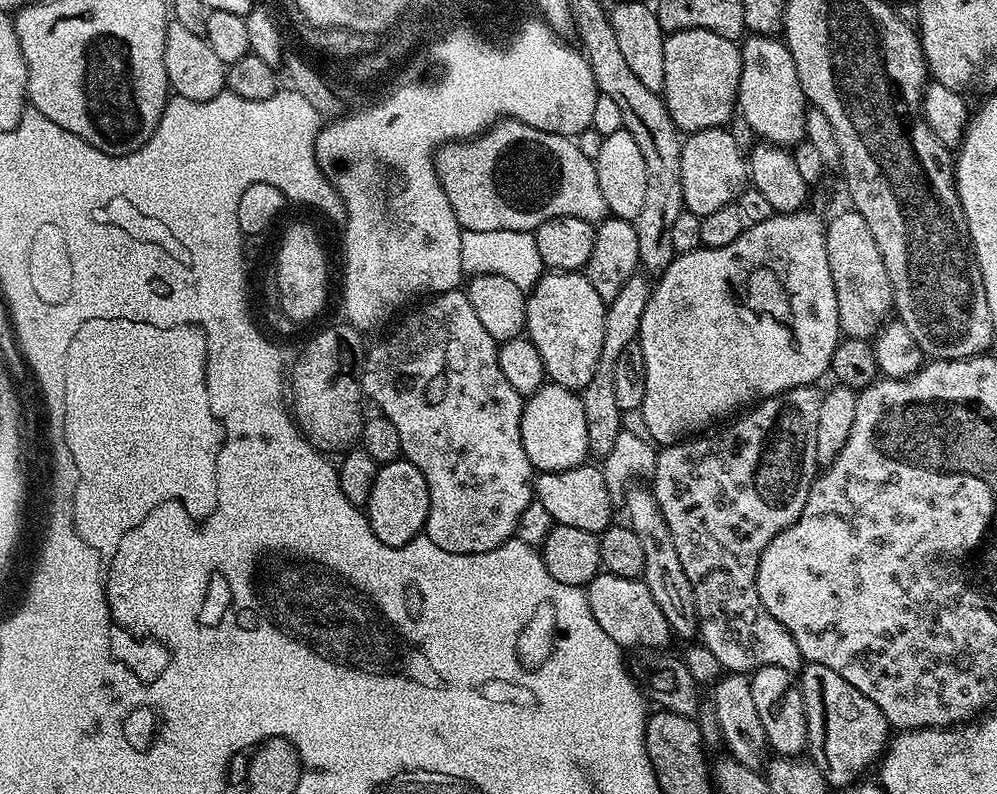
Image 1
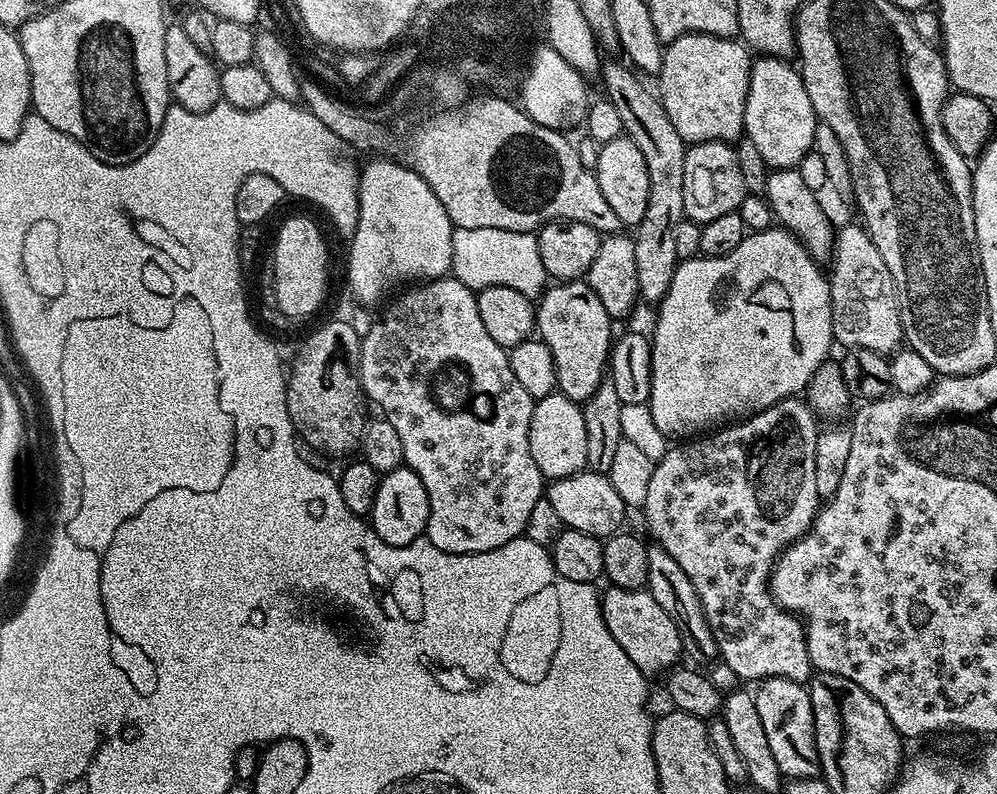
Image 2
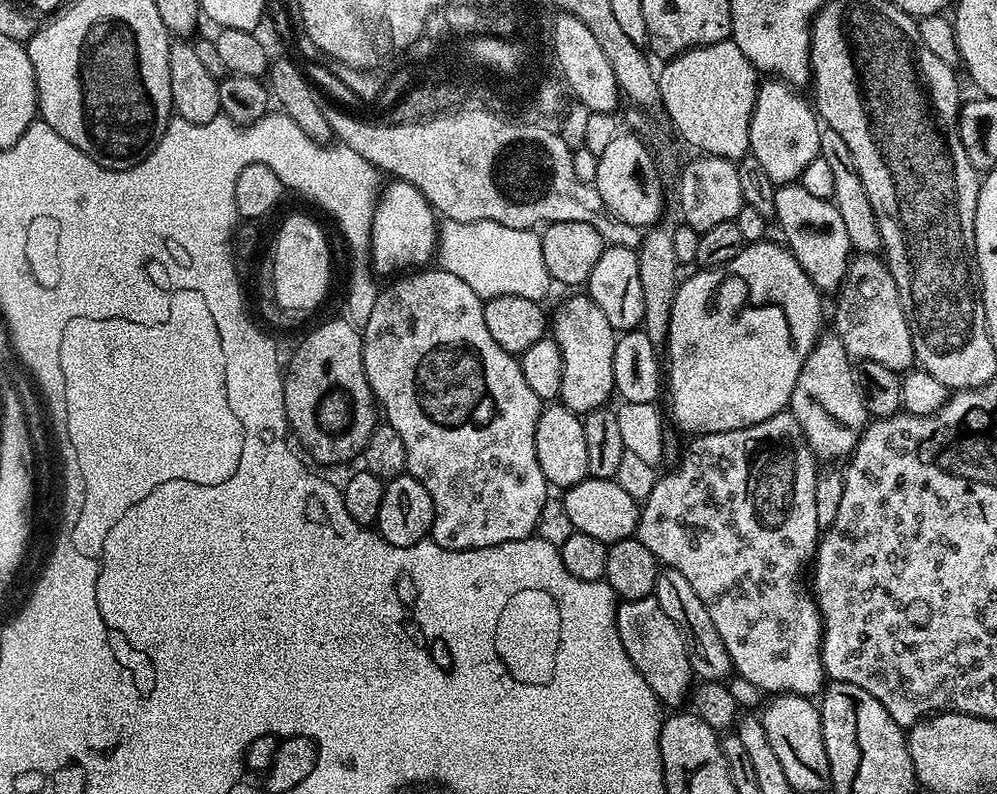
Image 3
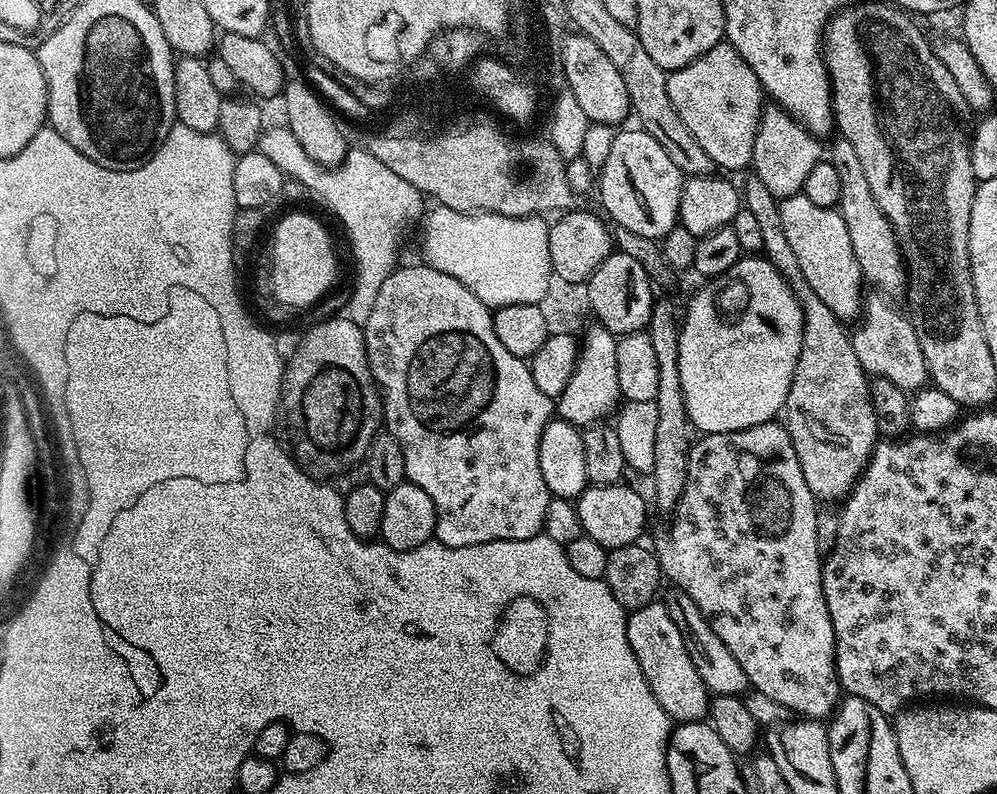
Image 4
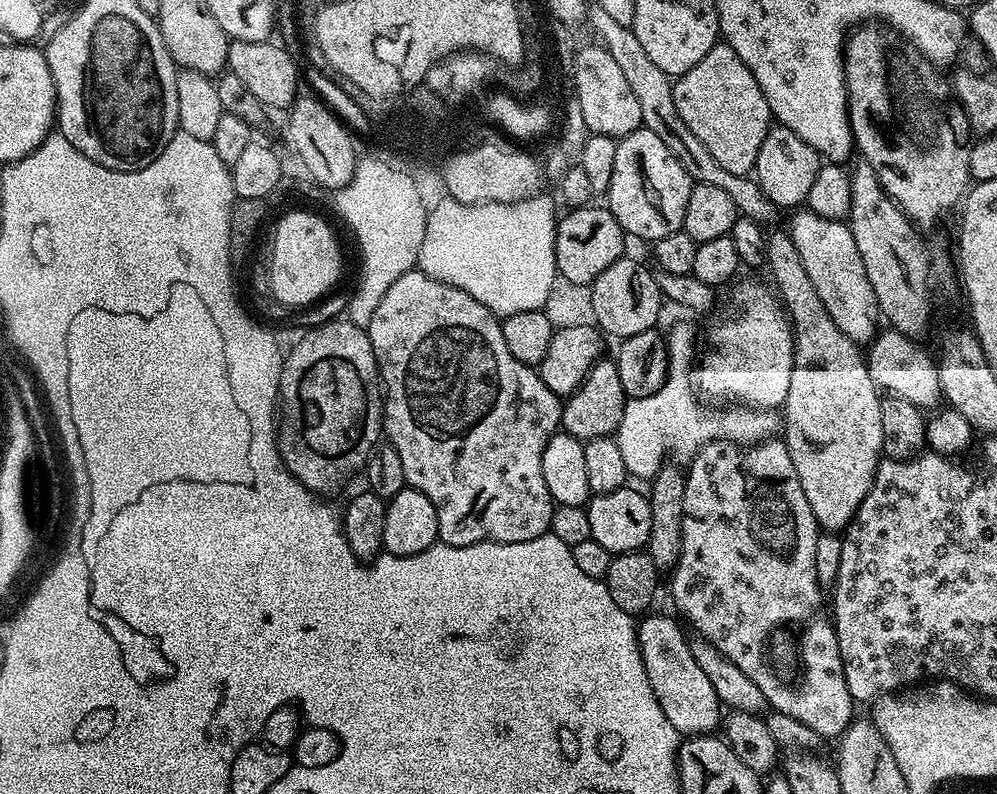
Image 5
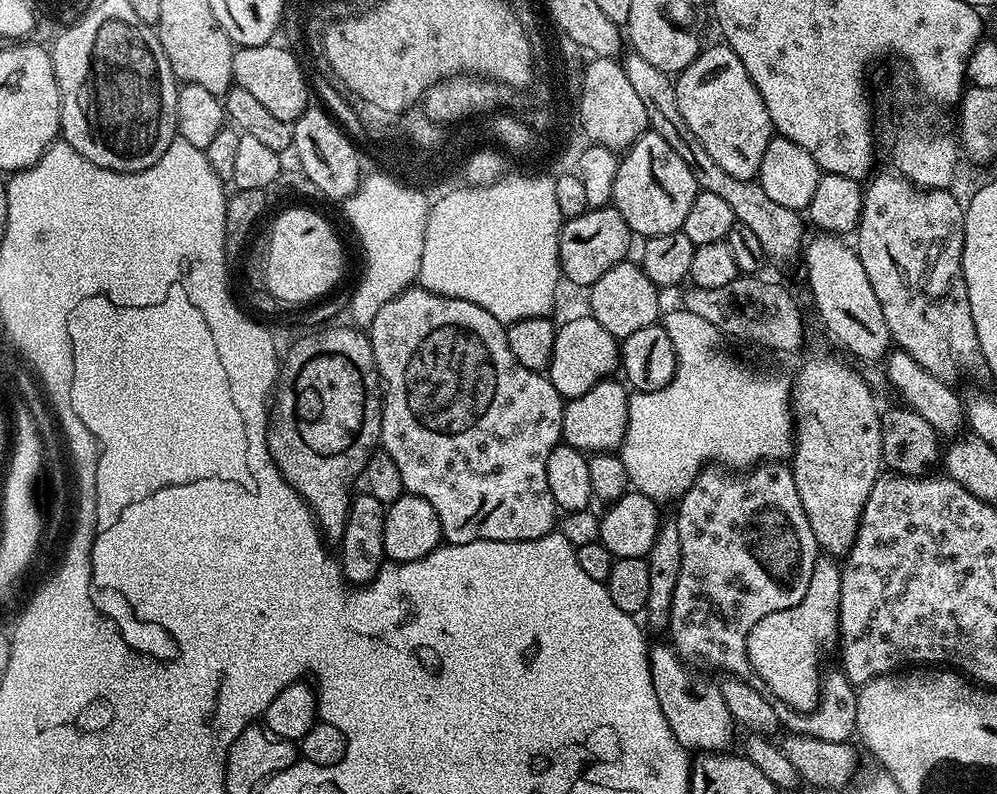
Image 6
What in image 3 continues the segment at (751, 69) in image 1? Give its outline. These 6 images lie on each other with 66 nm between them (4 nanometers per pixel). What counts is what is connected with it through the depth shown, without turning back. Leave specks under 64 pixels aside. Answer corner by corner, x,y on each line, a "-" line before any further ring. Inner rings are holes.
768,78
757,87
756,101
754,102
754,110
750,118
750,146
749,153
754,158
758,158
758,163
766,169
766,174
770,174
770,178
775,184
791,184
799,181
802,170
806,170
806,166
810,166
810,162
814,162
814,158
820,154
820,129
821,121
818,119
817,113
814,111
813,105
808,104
799,96
797,89
791,84
787,84
784,80

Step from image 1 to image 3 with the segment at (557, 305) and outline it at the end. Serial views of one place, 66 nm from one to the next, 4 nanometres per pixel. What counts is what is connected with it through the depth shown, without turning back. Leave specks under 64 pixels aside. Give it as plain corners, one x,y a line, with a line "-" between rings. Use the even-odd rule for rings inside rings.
586,294
572,296
564,300
556,308
556,313
550,316
550,336
556,341
558,350
562,354
562,382
560,383
559,403
577,414
587,414
605,407
608,399
613,399
616,387
614,386
614,346
618,333
615,328
606,322
606,314
598,310
598,306

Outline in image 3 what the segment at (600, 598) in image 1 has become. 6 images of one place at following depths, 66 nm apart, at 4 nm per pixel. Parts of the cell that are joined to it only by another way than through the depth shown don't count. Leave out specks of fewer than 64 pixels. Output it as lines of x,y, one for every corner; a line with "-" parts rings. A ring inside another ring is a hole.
655,595
617,603
616,625
618,638
622,638
622,646
626,654
630,654
630,662
634,662
638,674
646,678
646,686
650,686
661,705
668,707
669,704
669,709
679,709
694,687
692,663
678,626
674,626
666,610
658,606

